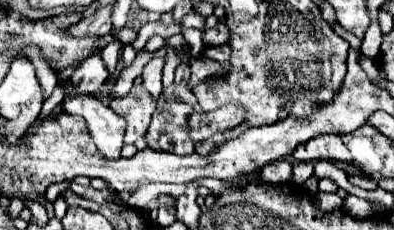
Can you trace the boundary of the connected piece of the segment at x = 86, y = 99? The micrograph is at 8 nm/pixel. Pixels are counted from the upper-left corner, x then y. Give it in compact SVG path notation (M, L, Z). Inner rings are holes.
M68 79L60 85L60 89L64 91L64 111L68 111L70 115L84 117L98 151L102 155L112 155L114 159L118 159L124 145L124 119L120 119L96 95L72 95L74 85Z

